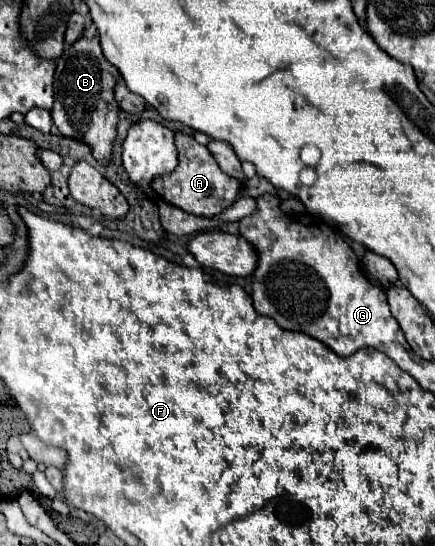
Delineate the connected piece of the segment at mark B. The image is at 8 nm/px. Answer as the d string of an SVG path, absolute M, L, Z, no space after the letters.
M81 37L71 47L63 51L57 59L55 71L55 103L51 107L51 117L61 135L85 141L91 147L93 157L101 165L111 163L113 141L117 135L117 121L121 107L113 97L113 85L117 85L119 69L111 65L99 47L99 37Z

